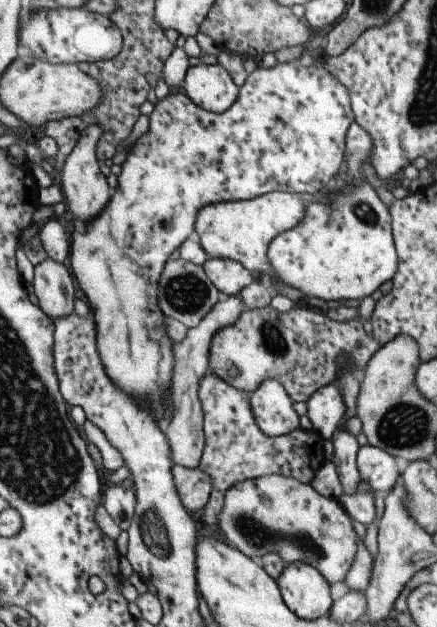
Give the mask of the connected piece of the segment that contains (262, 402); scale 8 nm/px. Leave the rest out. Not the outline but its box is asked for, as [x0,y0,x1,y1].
[248,379,298,437]

